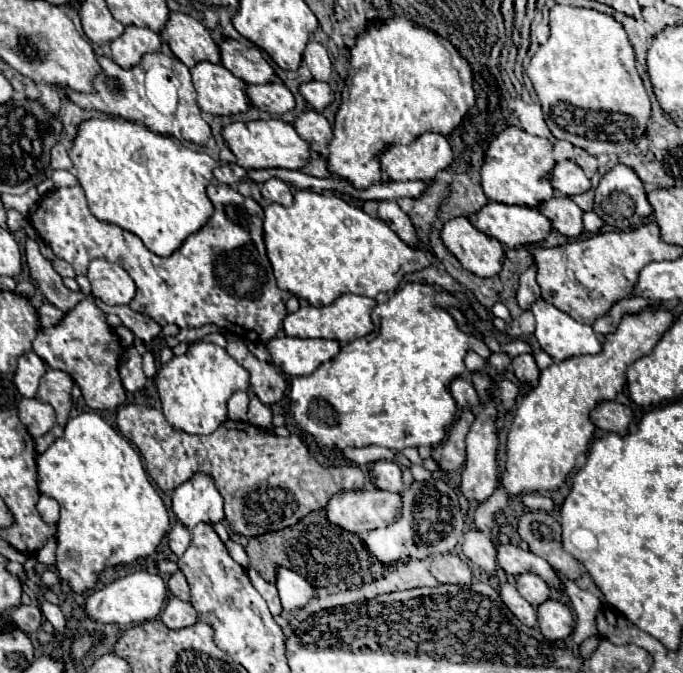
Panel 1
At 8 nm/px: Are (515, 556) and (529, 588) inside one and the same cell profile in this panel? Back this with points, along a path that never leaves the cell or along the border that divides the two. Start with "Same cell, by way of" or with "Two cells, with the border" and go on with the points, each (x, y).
Two cells, with the border (513, 579), (520, 576), (520, 574), (537, 574), (548, 583), (548, 586), (551, 586), (551, 589)

